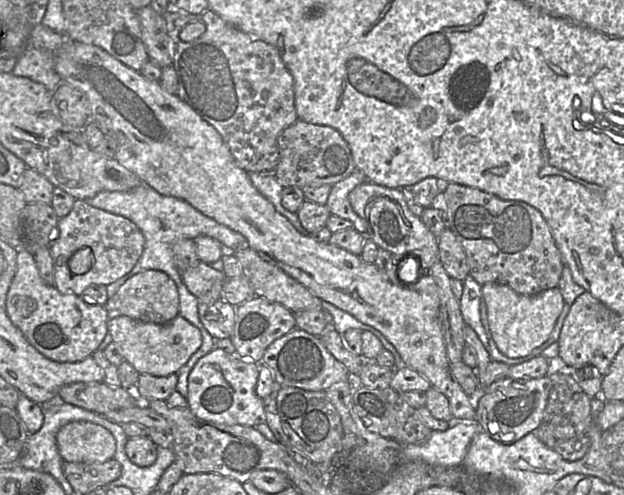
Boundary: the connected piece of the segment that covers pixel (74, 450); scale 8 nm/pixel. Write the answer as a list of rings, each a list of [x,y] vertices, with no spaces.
[[[88,421],[65,424],[56,436],[63,461],[102,463],[114,458],[116,440],[106,428]]]

